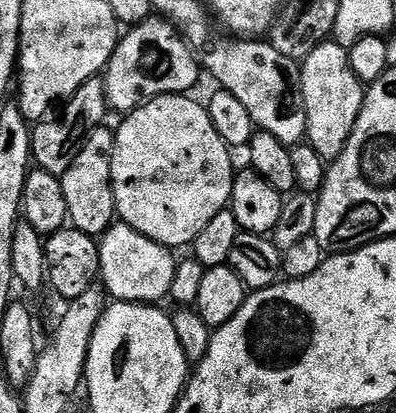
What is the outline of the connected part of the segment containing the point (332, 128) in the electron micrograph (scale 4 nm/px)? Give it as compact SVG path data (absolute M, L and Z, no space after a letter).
M328 38L315 44L312 52L301 61L299 91L307 115L305 140L325 162L336 160L343 153L363 109L365 85L353 74L347 53L348 49Z

